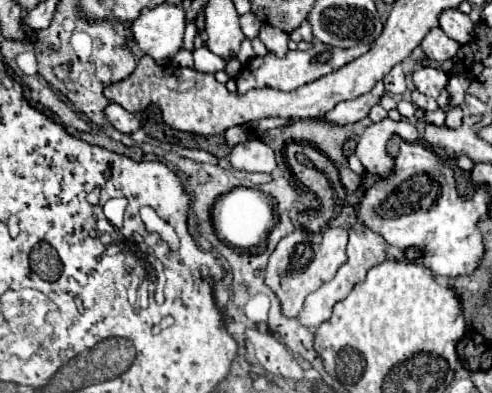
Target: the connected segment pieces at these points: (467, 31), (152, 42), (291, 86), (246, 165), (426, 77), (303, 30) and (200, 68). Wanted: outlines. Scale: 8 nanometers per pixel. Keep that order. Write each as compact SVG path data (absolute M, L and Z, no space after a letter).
M447 8L439 14L439 28L459 44L467 44L475 36L473 22L467 14L459 12L457 8Z
M163 2L143 12L143 16L131 24L131 30L139 50L149 54L157 64L163 64L183 46L185 26L187 16L183 6Z
M315 42L311 50L289 50L283 58L275 56L273 52L267 52L263 58L255 56L251 62L247 62L241 70L241 74L237 76L237 92L243 94L251 88L263 88L263 86L271 86L277 90L295 90L297 86L303 86L307 82L313 82L329 72L335 72L339 68L343 68L345 64L353 62L355 58L359 58L361 54L369 52L373 44L359 44L359 46L351 46L351 48L337 48L337 46L329 46L323 42Z
M251 140L245 144L233 146L229 154L229 162L237 170L245 170L245 172L273 172L277 168L273 148L263 144L261 140Z
M423 66L417 72L413 72L415 88L431 98L439 96L439 92L447 86L447 80L449 80L447 74L441 68L433 68L433 66Z
M303 22L303 24L301 24L301 28L297 28L295 32L291 32L291 34L289 34L289 38L291 38L291 40L295 40L295 42L299 42L299 40L315 42L315 36L313 36L313 32L311 32L311 24L309 24L309 22Z
M199 48L193 52L193 70L197 72L209 72L209 74L217 74L219 70L225 68L225 60L219 60L219 56L215 56L211 50L207 48Z

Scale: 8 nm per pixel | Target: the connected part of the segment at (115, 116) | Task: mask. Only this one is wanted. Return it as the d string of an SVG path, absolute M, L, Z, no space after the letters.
M109 104L109 106L107 106L107 118L109 118L109 122L111 122L119 132L123 132L123 134L133 134L135 130L141 128L141 120L139 120L135 114L127 112L127 110L125 110L123 106L119 106L119 104Z

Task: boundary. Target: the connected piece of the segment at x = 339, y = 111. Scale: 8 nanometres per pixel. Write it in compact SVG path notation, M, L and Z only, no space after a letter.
M379 82L379 84L375 84L375 88L369 90L367 94L363 94L363 96L359 96L359 98L353 98L353 100L349 100L349 102L341 102L339 108L333 108L333 110L325 116L325 120L333 122L333 124L359 122L359 120L363 120L363 118L369 114L371 106L379 104L379 100L381 100L383 96L385 96L385 86L383 86L383 82Z

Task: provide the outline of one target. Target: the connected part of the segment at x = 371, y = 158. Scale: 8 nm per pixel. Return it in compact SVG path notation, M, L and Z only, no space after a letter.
M383 118L381 122L375 122L365 128L365 132L359 136L357 142L357 158L365 166L367 172L377 176L387 176L393 170L393 158L387 154L387 142L391 136L401 136L405 142L415 142L419 138L417 128L407 122L393 122L391 118Z

